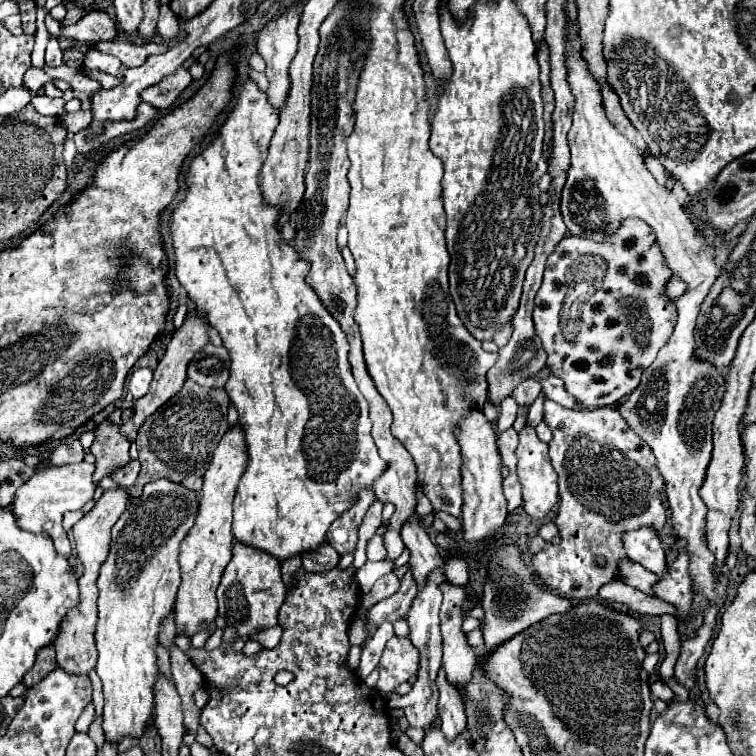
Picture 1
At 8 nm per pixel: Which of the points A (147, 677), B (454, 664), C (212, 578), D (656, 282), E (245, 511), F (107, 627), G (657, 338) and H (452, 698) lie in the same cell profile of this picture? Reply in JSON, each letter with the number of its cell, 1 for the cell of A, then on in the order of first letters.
{"A":1,"B":2,"C":3,"D":4,"E":5,"F":1,"G":4,"H":6}

